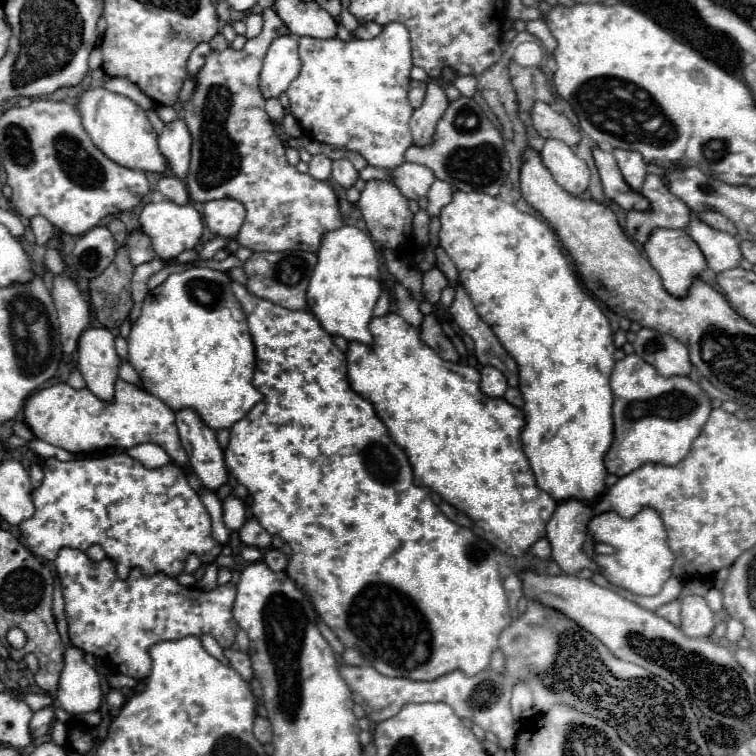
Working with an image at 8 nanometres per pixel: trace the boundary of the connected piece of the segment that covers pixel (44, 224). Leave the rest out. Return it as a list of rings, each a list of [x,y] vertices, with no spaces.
[[[40,215],[30,219],[30,227],[32,227],[34,235],[36,235],[36,243],[38,243],[38,245],[46,245],[48,239],[54,235],[54,229],[52,229],[50,221],[44,219],[44,217],[40,217]]]

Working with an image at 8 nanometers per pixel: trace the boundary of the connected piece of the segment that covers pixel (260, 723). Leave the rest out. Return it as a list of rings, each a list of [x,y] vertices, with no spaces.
[[[256,717],[256,721],[254,721],[254,737],[260,743],[270,743],[272,727],[270,727],[270,721],[266,717]]]

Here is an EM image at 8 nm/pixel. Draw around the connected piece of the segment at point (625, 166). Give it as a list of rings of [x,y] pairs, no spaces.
[[[614,149],[612,155],[616,157],[618,161],[618,167],[626,179],[626,183],[638,191],[642,189],[642,183],[646,179],[646,161],[642,159],[640,153],[634,153],[634,151],[624,151],[624,149]]]

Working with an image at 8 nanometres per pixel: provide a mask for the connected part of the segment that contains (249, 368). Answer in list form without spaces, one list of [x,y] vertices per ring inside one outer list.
[[[192,267],[182,273],[172,273],[162,285],[148,293],[142,313],[128,335],[128,361],[136,369],[142,387],[164,401],[172,411],[196,411],[202,423],[214,431],[230,429],[262,399],[262,393],[252,385],[256,355],[248,321],[244,321],[246,315],[230,283],[226,273],[210,267]]]

